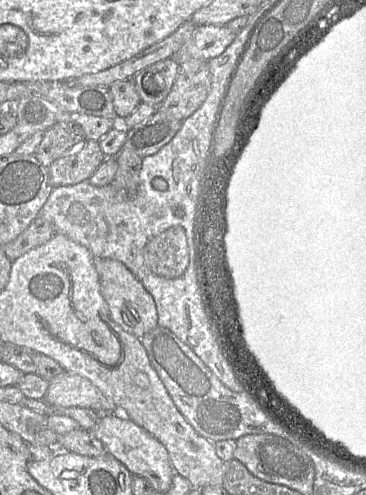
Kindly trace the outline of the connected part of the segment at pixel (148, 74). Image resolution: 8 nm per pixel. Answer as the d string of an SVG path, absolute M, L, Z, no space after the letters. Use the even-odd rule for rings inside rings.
M166 58L137 72L132 80L142 102L159 106L170 93L178 68L178 59Z

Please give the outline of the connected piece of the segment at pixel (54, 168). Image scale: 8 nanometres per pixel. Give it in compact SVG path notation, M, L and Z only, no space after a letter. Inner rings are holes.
M86 140L48 165L50 184L61 187L89 180L106 157L99 141Z

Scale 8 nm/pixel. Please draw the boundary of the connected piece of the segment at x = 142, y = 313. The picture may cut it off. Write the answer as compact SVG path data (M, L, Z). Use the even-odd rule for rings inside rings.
M96 258L95 266L100 277L102 295L111 319L116 324L137 338L158 326L156 304L152 295L122 262L110 258Z

